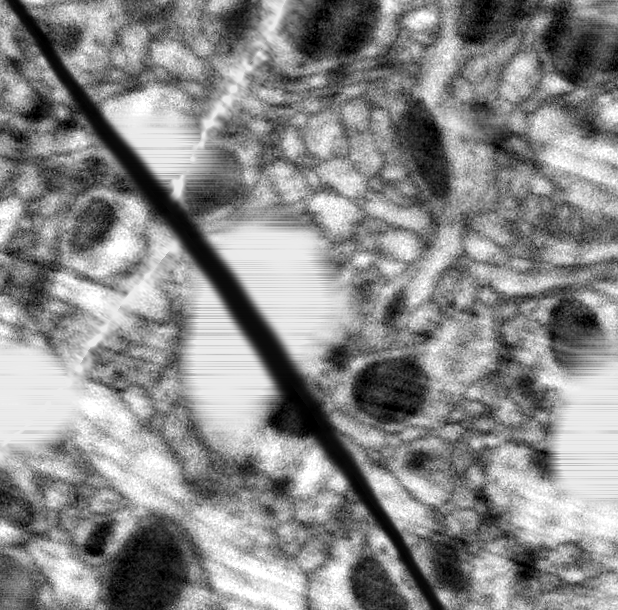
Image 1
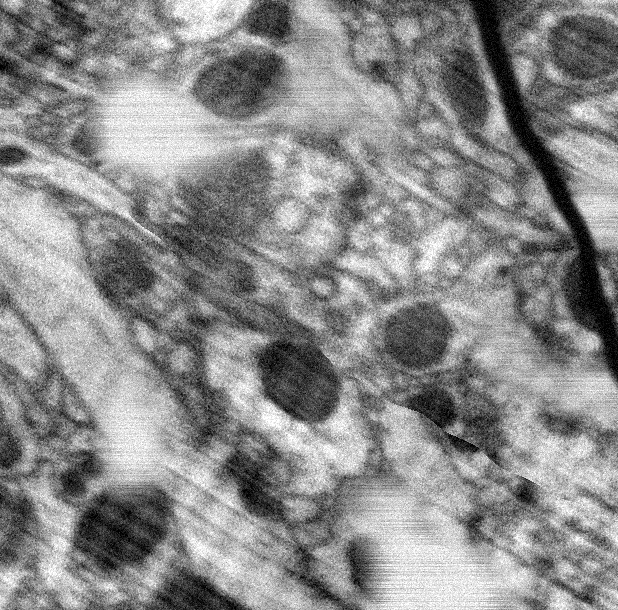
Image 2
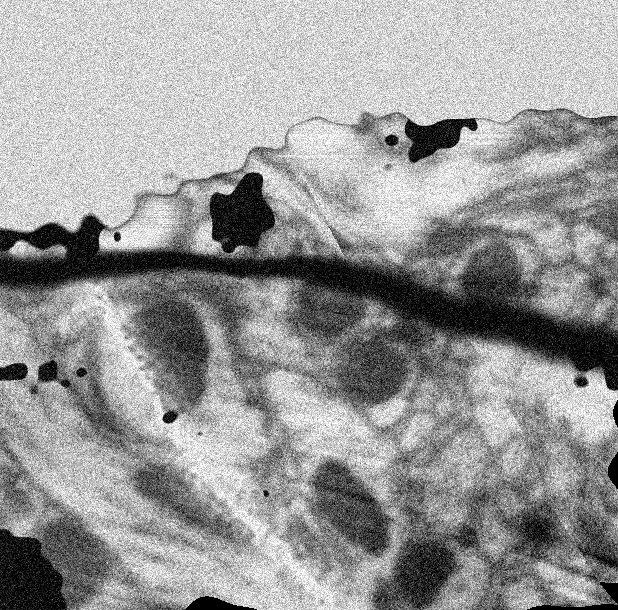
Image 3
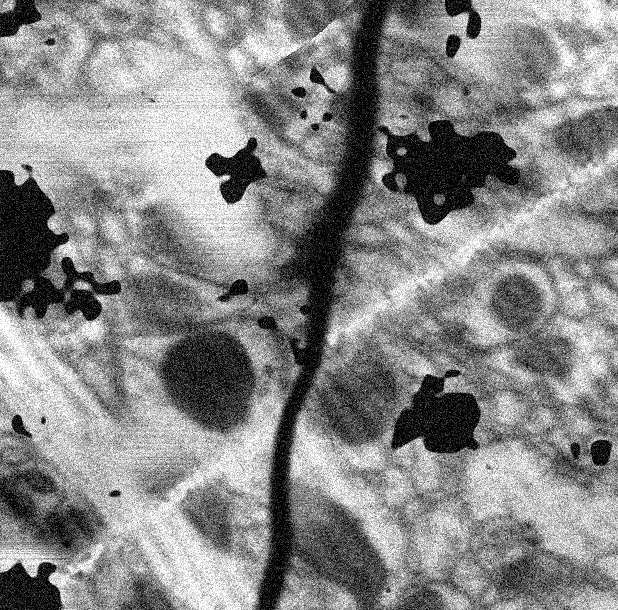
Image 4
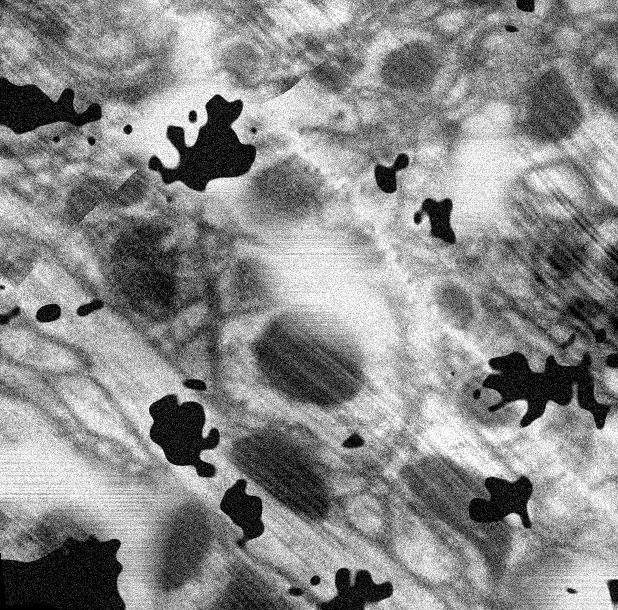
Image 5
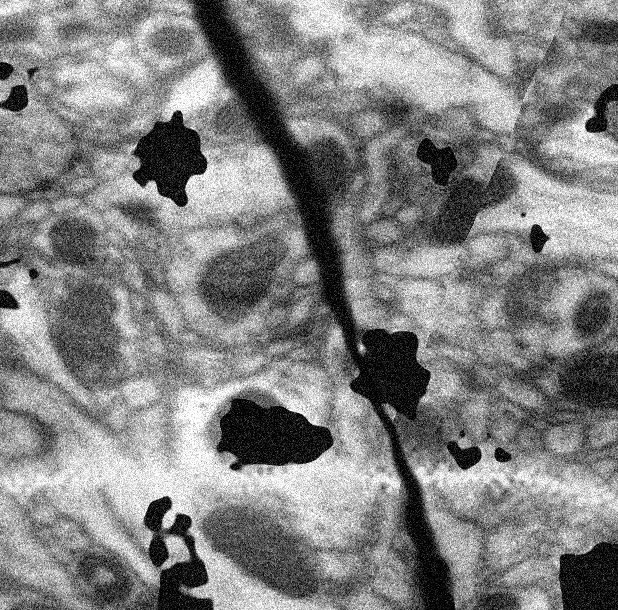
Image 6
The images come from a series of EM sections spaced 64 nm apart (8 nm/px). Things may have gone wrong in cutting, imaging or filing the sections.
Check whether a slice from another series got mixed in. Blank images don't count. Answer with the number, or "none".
none

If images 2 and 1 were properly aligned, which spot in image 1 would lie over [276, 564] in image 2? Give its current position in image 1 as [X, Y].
[290, 596]

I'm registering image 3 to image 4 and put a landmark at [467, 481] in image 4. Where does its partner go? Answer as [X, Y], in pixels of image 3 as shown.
[484, 398]

